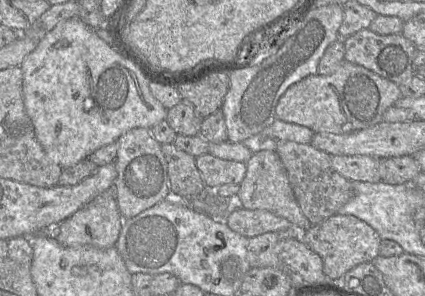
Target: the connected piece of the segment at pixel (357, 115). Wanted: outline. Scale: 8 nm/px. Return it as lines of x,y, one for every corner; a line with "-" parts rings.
344,60
330,75
310,75
290,86
276,106
276,117
284,122
308,127
314,133
345,134
377,125
383,121
385,111
401,97
400,87
396,83

